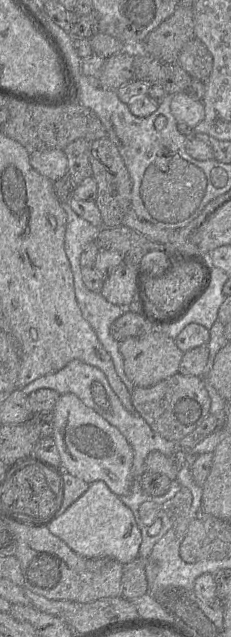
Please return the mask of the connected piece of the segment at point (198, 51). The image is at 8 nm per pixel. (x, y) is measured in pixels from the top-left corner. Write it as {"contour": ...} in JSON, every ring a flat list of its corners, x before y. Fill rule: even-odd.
{"contour":[[192,39,180,51,178,64,193,78,206,81,213,68,213,57,199,40]]}

